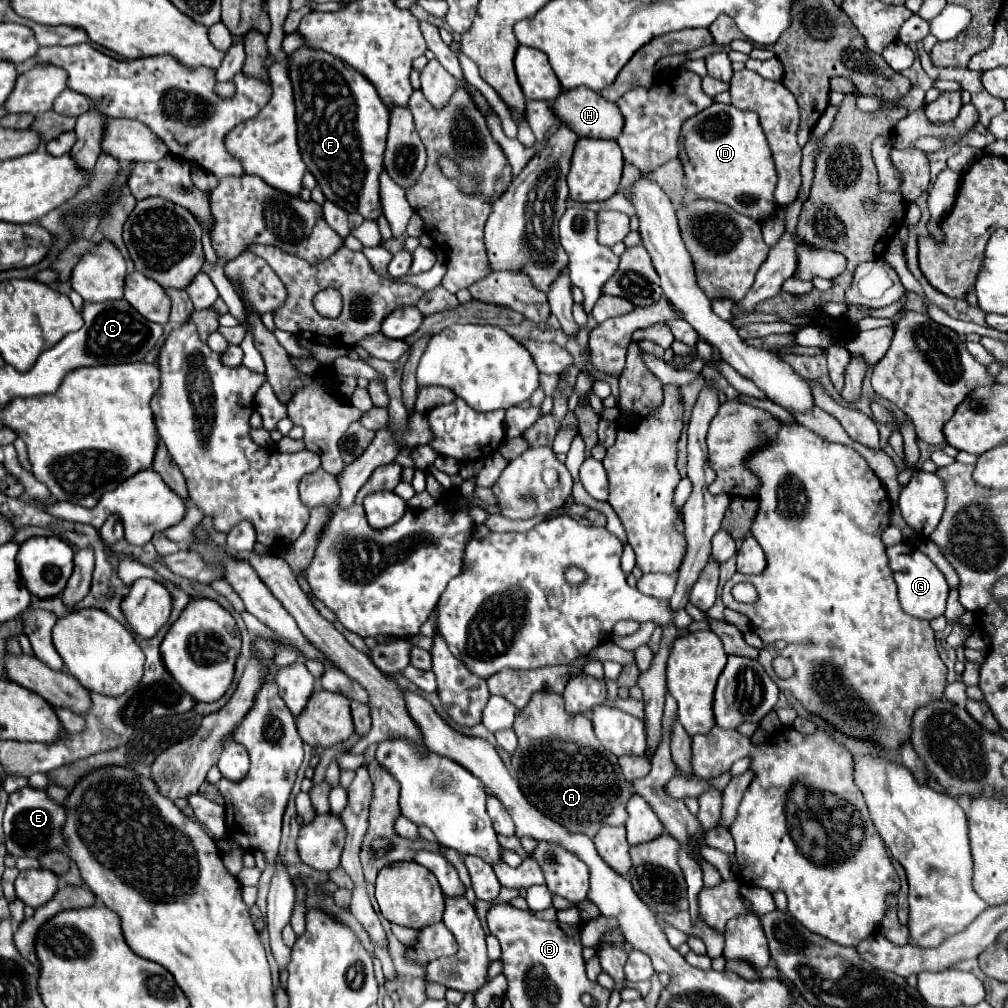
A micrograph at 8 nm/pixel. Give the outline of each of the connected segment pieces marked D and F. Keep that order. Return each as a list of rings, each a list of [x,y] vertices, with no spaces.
[[[714,102],[710,108],[684,122],[680,138],[688,162],[694,168],[694,176],[686,176],[686,188],[690,192],[698,198],[724,202],[756,222],[764,222],[772,216],[776,210],[774,188],[778,176],[768,140],[754,112],[744,112],[732,104]]]
[[[296,50],[290,56],[290,80],[296,100],[298,146],[308,170],[328,200],[376,220],[382,214],[378,176],[384,168],[390,120],[376,88],[350,64],[314,50]]]

